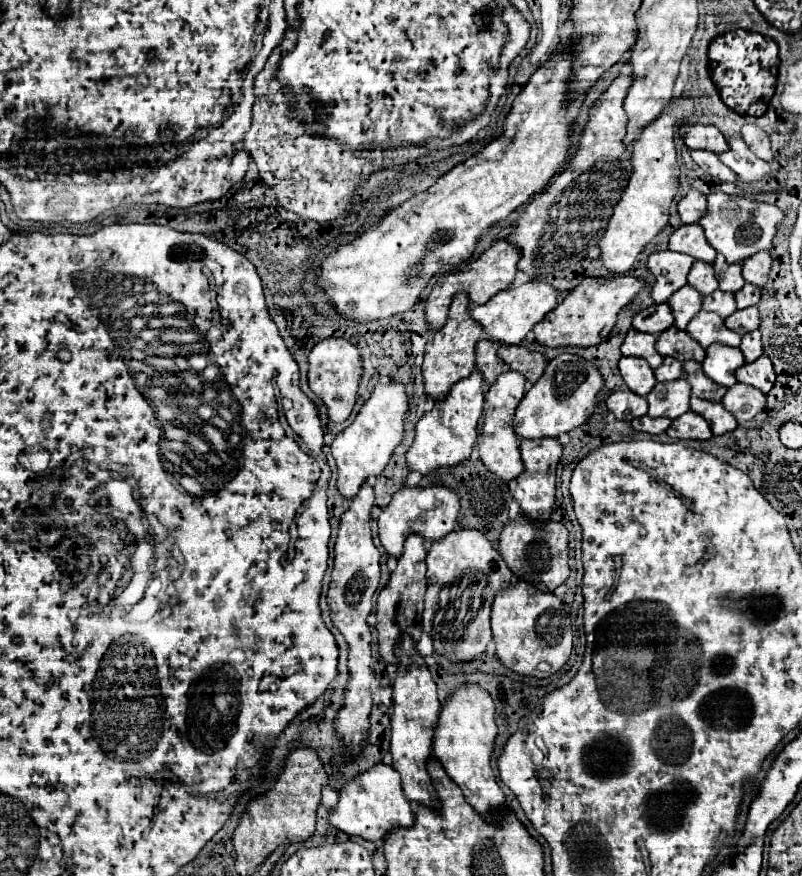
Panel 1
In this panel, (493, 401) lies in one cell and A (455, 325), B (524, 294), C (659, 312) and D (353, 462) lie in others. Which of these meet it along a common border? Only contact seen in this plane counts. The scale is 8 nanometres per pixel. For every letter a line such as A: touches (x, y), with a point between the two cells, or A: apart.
A: apart
B: apart
C: apart
D: apart

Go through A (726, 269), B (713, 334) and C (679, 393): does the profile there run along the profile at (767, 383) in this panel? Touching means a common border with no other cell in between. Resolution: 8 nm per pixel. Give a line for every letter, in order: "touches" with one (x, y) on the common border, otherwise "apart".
A: apart
B: apart
C: apart

